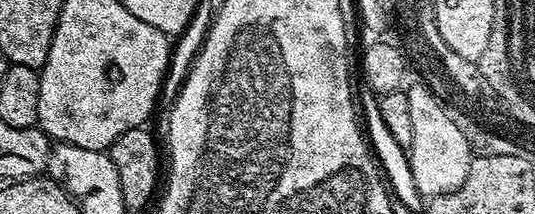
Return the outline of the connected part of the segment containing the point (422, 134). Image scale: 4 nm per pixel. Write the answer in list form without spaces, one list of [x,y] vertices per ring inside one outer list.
[[[417,81],[407,90],[412,115],[413,145],[409,148],[409,158],[413,179],[423,197],[448,195],[456,191],[469,177],[469,165],[473,152],[465,134],[454,124],[454,114],[424,82]]]

